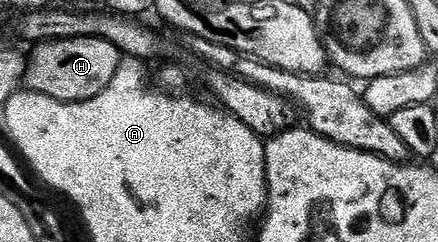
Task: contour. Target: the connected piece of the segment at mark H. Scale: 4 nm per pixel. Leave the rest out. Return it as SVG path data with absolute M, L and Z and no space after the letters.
M72 37L69 40L36 44L26 62L24 88L61 102L86 101L106 89L123 65L123 55L113 43L98 37Z

